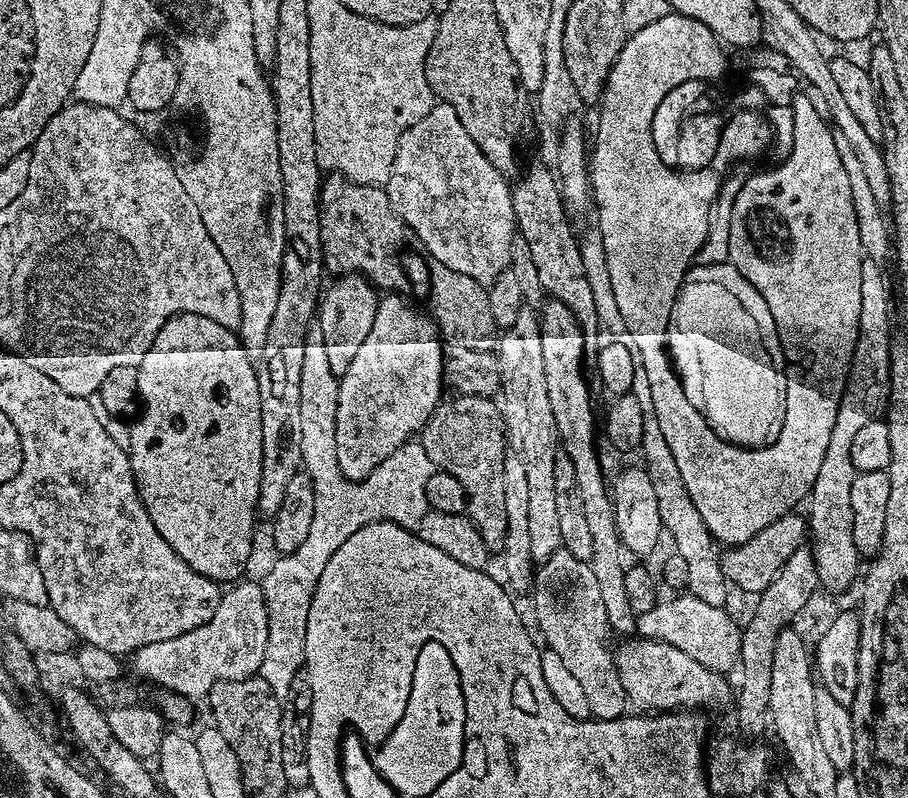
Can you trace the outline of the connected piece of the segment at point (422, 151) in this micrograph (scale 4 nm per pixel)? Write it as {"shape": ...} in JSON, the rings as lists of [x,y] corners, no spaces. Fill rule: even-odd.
{"shape":[[[433,103],[426,118],[418,118],[398,138],[392,169],[386,185],[388,205],[410,232],[416,235],[421,248],[429,256],[438,258],[442,266],[485,286],[496,280],[510,265],[510,242],[516,232],[516,219],[512,210],[512,188],[503,172],[482,154],[470,134],[466,134],[454,106]]]}

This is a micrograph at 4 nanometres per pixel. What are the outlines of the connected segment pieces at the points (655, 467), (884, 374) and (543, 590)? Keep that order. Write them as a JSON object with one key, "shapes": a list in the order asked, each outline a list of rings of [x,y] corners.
{"shapes":[[[[646,394],[637,395],[638,404],[642,412],[642,438],[640,452],[646,458],[648,466],[648,482],[656,500],[656,508],[659,510],[661,527],[670,534],[675,548],[675,553],[680,557],[685,568],[685,587],[689,595],[702,600],[709,606],[724,608],[729,601],[728,591],[723,585],[723,579],[716,569],[711,557],[710,542],[713,535],[709,530],[707,521],[697,510],[692,497],[685,489],[681,475],[678,472],[677,462],[674,460],[666,440],[662,437],[661,426],[658,425],[657,415],[654,414],[653,399]]],[[[872,264],[864,265],[863,311],[858,311],[858,338],[854,342],[854,354],[848,367],[848,381],[840,400],[838,415],[826,454],[822,460],[814,490],[811,492],[806,513],[813,535],[815,559],[821,587],[840,592],[855,583],[860,570],[860,553],[854,542],[854,515],[850,492],[857,476],[852,464],[850,448],[857,432],[874,420],[881,419],[888,406],[890,394],[890,366],[892,365],[892,324],[888,321],[888,288],[884,285],[885,273]]],[[[557,549],[552,558],[533,577],[532,608],[534,620],[545,644],[552,648],[555,644],[584,644],[583,651],[605,653],[604,646],[610,629],[596,577],[589,563],[577,563],[577,559]]]]}

